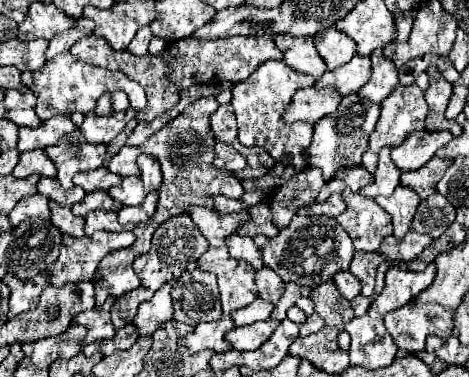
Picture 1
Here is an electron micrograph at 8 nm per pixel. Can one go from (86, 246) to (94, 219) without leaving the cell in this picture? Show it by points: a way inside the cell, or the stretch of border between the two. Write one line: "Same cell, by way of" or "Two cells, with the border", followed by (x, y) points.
Two cells, with the border (85, 236), (90, 237), (91, 235), (96, 234), (96, 232), (100, 230), (120, 233), (121, 231), (128, 231), (130, 228)

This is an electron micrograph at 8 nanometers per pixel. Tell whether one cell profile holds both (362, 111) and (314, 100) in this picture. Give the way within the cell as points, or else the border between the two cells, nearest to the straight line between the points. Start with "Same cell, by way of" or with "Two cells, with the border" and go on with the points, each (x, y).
Two cells, with the border (314, 124), (321, 117), (334, 113), (341, 102), (342, 96)

